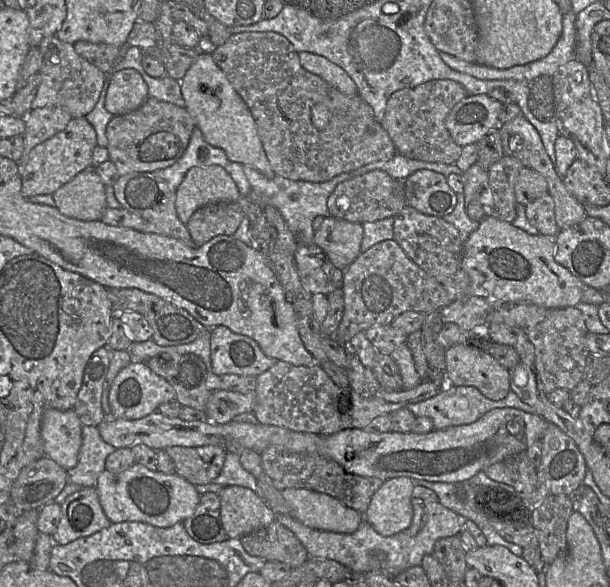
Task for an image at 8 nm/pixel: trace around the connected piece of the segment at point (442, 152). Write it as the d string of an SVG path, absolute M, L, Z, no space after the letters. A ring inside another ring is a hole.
M435 79L413 88L398 90L387 101L381 125L392 139L398 154L419 161L455 164L462 147L450 136L446 117L467 96L471 95L468 95L465 87L450 79Z

